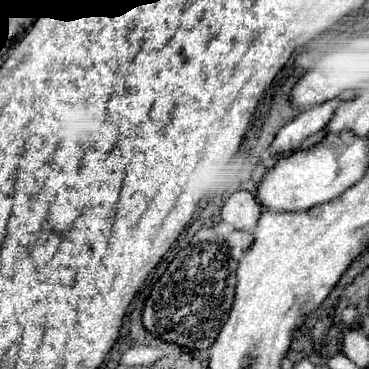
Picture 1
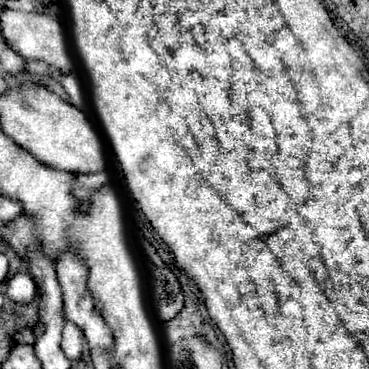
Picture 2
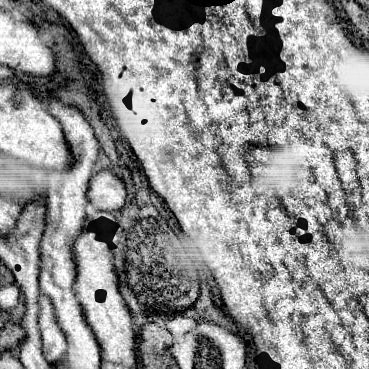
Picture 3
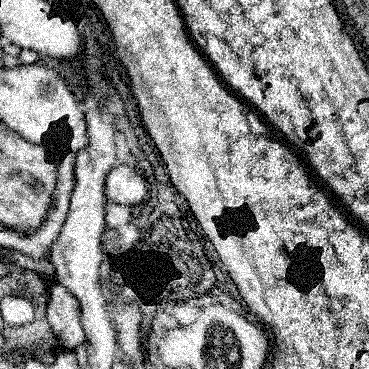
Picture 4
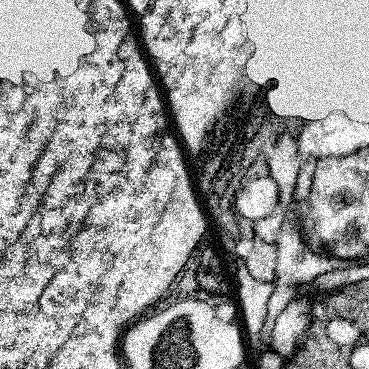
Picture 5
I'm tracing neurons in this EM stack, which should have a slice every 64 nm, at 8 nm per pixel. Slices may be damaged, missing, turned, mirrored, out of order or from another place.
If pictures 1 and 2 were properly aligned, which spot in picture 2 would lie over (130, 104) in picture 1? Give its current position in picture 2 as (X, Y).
(222, 90)

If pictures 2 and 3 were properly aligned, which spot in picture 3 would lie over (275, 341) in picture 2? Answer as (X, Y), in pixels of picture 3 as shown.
(291, 337)

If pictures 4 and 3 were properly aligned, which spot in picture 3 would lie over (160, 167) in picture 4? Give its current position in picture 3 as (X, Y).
(135, 174)

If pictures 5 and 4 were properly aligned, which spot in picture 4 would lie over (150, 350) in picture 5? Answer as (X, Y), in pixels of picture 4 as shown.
(242, 347)

